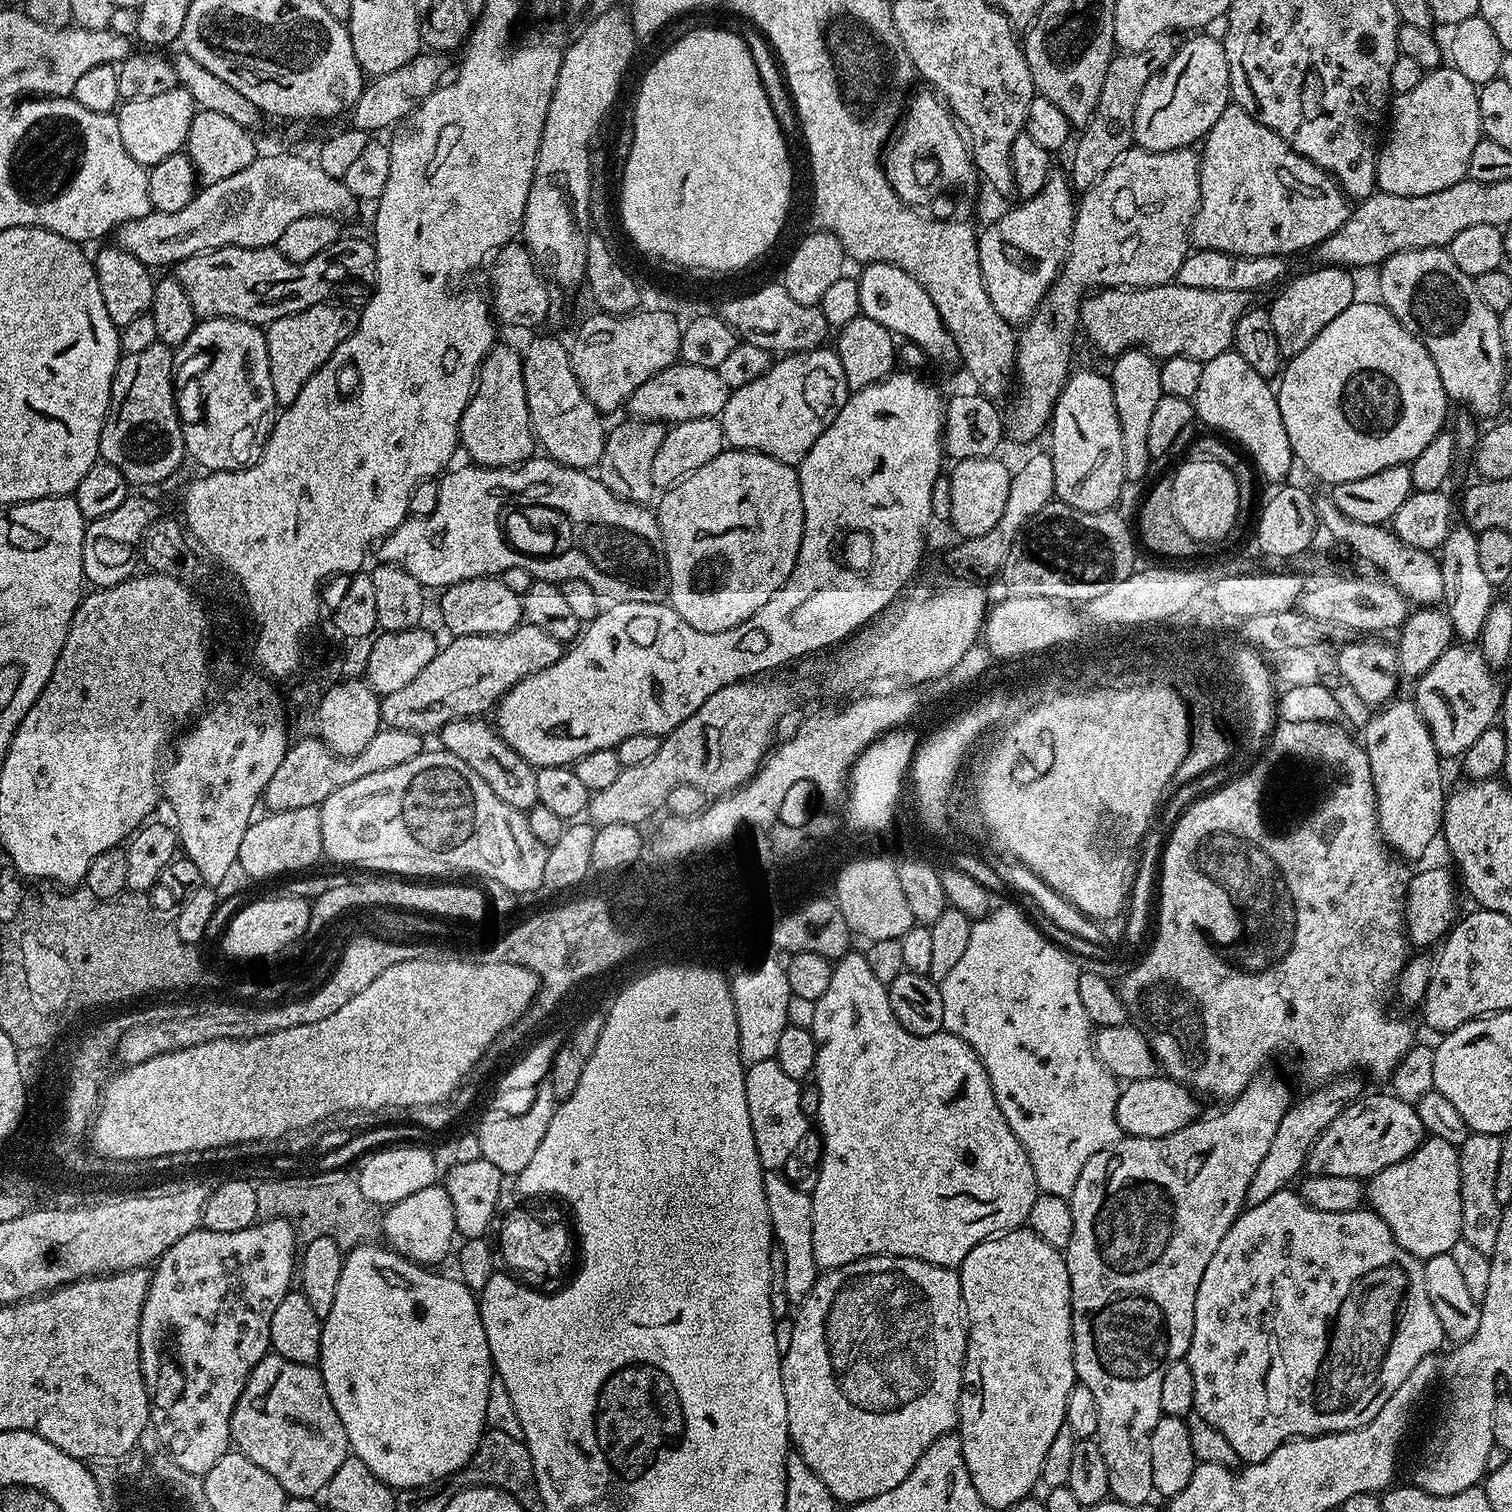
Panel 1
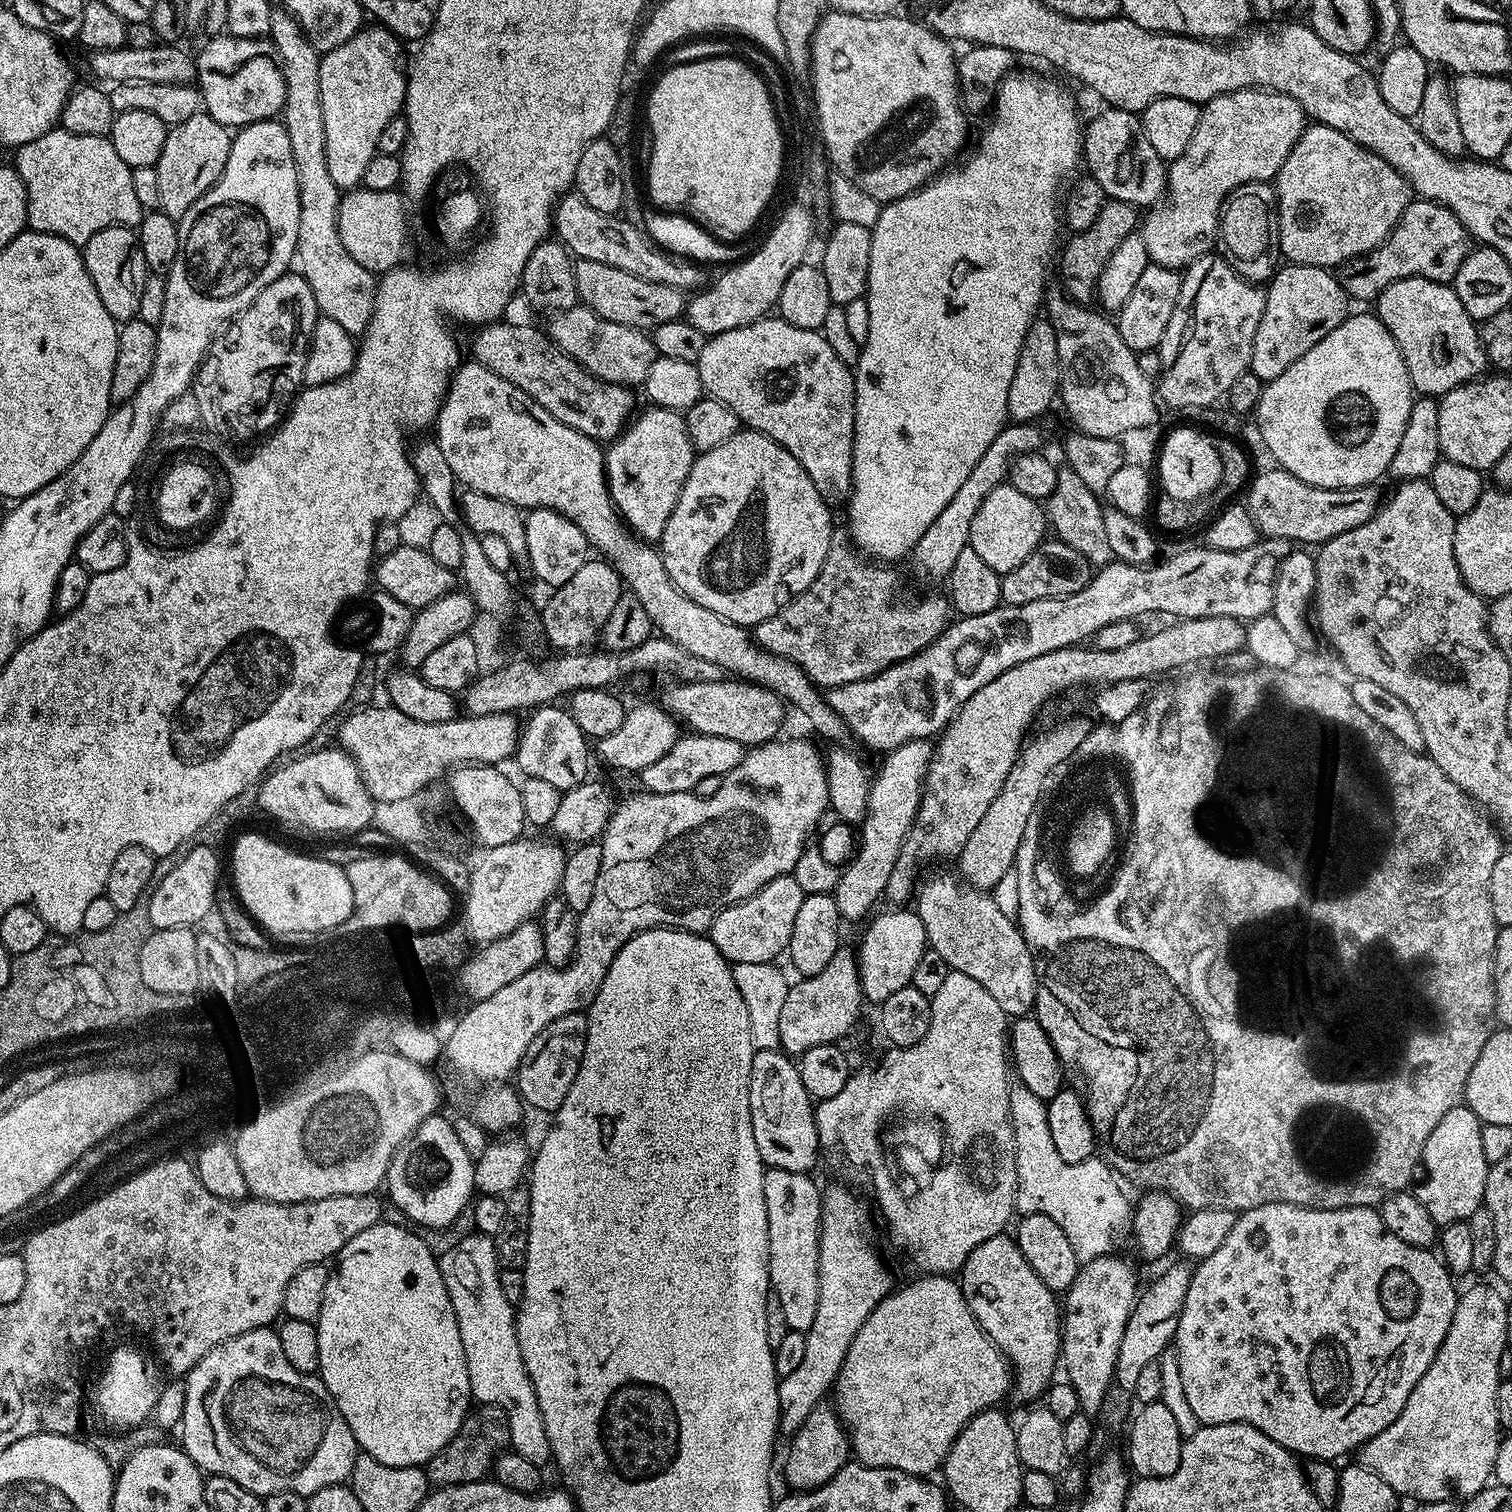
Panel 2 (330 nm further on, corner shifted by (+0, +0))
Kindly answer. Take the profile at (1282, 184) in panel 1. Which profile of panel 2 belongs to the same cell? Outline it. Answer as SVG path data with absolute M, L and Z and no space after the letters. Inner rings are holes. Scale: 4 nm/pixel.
M1315 122L1309 123L1305 127L1303 134L1301 134L1294 146L1294 150L1290 150L1286 162L1282 162L1282 170L1276 175L1274 187L1276 189L1276 205L1280 215L1281 257L1290 264L1305 264L1306 266L1318 266L1329 270L1347 264L1355 256L1365 256L1366 253L1373 252L1378 248L1382 241L1394 230L1394 226L1402 218L1406 206L1411 204L1414 199L1414 193L1408 187L1408 181L1404 180L1402 174L1398 174L1398 170L1394 170L1394 166L1386 163L1377 152L1372 152L1369 148L1362 147L1361 144L1349 138L1345 132L1339 132L1330 126Z

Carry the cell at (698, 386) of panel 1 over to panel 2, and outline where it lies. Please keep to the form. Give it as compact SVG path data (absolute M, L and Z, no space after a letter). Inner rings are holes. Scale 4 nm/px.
M493 322L475 329L476 332L472 336L472 356L471 359L475 363L486 366L486 370L490 370L494 374L498 374L498 378L506 378L506 382L510 382L514 386L518 386L518 390L522 390L526 394L530 394L530 398L534 398L534 402L538 402L538 406L542 406L542 410L546 410L550 414L554 414L554 418L558 418L558 422L562 422L566 426L570 426L574 430L578 430L582 434L586 434L592 440L597 442L611 442L624 431L626 425L633 419L634 411L632 407L635 406L636 400L632 397L633 389L623 384L607 384L605 380L600 380L597 376L592 376L585 368L572 360L559 346L552 343L551 336L547 331L536 328L531 328L528 324L504 324L505 322Z

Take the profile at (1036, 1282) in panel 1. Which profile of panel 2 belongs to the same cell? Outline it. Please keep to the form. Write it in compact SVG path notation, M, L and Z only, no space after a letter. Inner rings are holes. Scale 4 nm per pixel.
M1001 1234L994 1238L986 1238L982 1246L978 1246L966 1258L963 1268L958 1273L958 1283L966 1298L966 1306L974 1314L978 1326L997 1344L1000 1352L1007 1358L1014 1373L1014 1396L1020 1400L1036 1400L1045 1395L1049 1384L1053 1383L1055 1372L1058 1372L1060 1354L1060 1334L1062 1331L1062 1304L1057 1293L1052 1292L1034 1274L1030 1262L1022 1254L1011 1235Z

